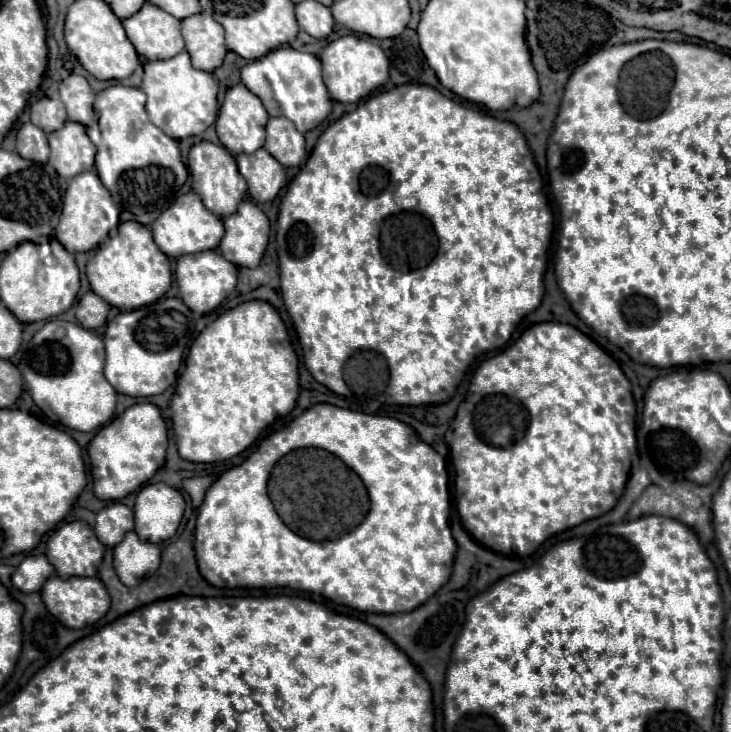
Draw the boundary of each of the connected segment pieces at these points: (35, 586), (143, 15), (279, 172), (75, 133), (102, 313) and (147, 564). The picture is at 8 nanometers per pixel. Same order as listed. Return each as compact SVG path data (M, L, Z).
M34 554L34 556L26 556L22 564L16 568L16 572L12 574L12 584L20 592L30 594L30 592L38 592L52 574L54 574L54 566L50 566L48 558L44 554Z
M150 2L122 24L128 40L146 60L168 60L184 50L180 20Z
M264 148L254 154L238 154L236 163L240 174L248 182L248 194L254 202L270 202L286 184L282 164Z
M66 122L62 130L48 136L50 142L50 166L60 178L72 178L80 172L94 170L96 146L90 142L86 130L78 122Z
M86 292L76 304L76 318L84 328L96 330L96 328L104 326L108 310L110 310L110 306L102 298L98 298L98 294Z
M128 532L126 538L114 546L114 568L126 586L136 586L140 578L154 574L158 564L160 548L142 542L134 532Z

